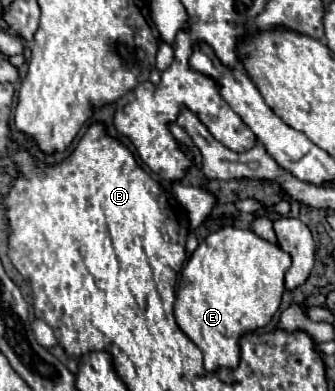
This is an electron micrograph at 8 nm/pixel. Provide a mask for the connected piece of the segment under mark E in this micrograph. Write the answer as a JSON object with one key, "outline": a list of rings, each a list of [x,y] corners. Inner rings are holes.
{"outline":[[[224,225],[210,233],[190,255],[182,269],[174,315],[180,329],[204,353],[204,369],[238,367],[238,341],[244,333],[264,327],[278,311],[284,293],[284,273],[290,267],[290,255],[278,243],[258,237],[250,229]]]}

